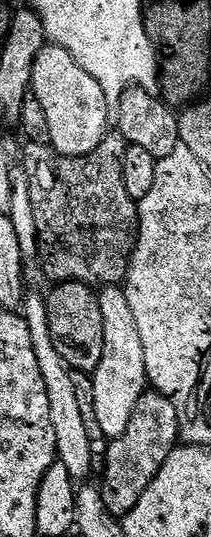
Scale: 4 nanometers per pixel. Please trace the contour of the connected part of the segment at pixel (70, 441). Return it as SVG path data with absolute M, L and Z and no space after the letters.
M28 292L21 313L27 319L29 335L33 339L33 351L37 351L37 363L41 367L41 379L45 379L45 391L49 391L49 415L51 430L57 434L58 464L69 467L72 479L87 477L91 473L91 464L96 464L97 458L91 453L89 434L85 431L85 419L81 416L81 407L77 404L77 390L73 387L71 369L58 354L54 339L50 335L44 294Z

